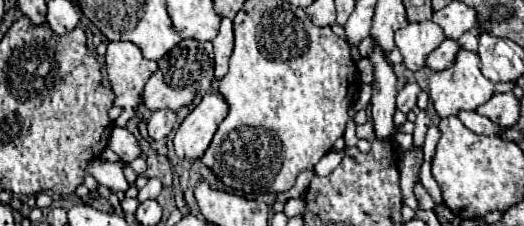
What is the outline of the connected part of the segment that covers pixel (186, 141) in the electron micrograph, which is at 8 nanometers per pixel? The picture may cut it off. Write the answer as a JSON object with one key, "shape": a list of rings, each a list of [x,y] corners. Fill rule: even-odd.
{"shape":[[[206,94],[200,104],[184,118],[174,136],[174,150],[178,158],[202,158],[220,122],[228,116],[228,108],[230,106],[222,94]]]}

